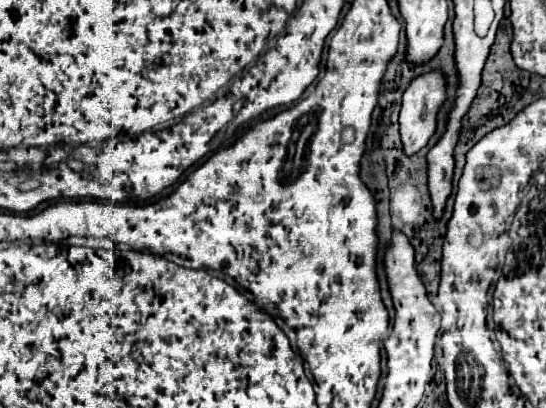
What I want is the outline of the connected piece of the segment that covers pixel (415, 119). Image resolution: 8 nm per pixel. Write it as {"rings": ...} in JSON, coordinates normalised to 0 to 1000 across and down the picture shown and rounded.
{"rings":[[[784,176],[777,186],[766,186],[740,225],[740,250],[736,250],[736,275],[733,275],[733,343],[736,343],[736,368],[744,382],[762,377],[769,363],[777,363],[788,343],[788,333],[799,319],[799,279],[802,265],[817,245],[817,196],[810,176]]]}

